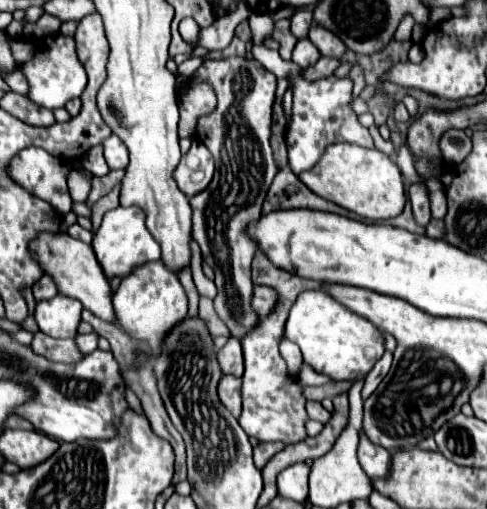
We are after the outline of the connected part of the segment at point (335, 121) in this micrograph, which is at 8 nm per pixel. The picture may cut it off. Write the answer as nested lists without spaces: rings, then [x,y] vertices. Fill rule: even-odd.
[[[253,46],[251,48],[257,62],[261,62],[266,70],[273,72],[277,78],[291,78],[293,90],[293,116],[287,132],[287,150],[289,150],[289,168],[293,174],[301,174],[305,170],[311,170],[321,156],[325,154],[327,146],[337,142],[357,144],[357,146],[369,146],[373,148],[373,138],[367,128],[363,128],[357,120],[357,114],[351,110],[351,88],[353,82],[349,78],[321,78],[315,82],[307,82],[301,78],[301,68],[297,68],[293,62],[285,62],[277,50],[269,50],[265,46]]]

